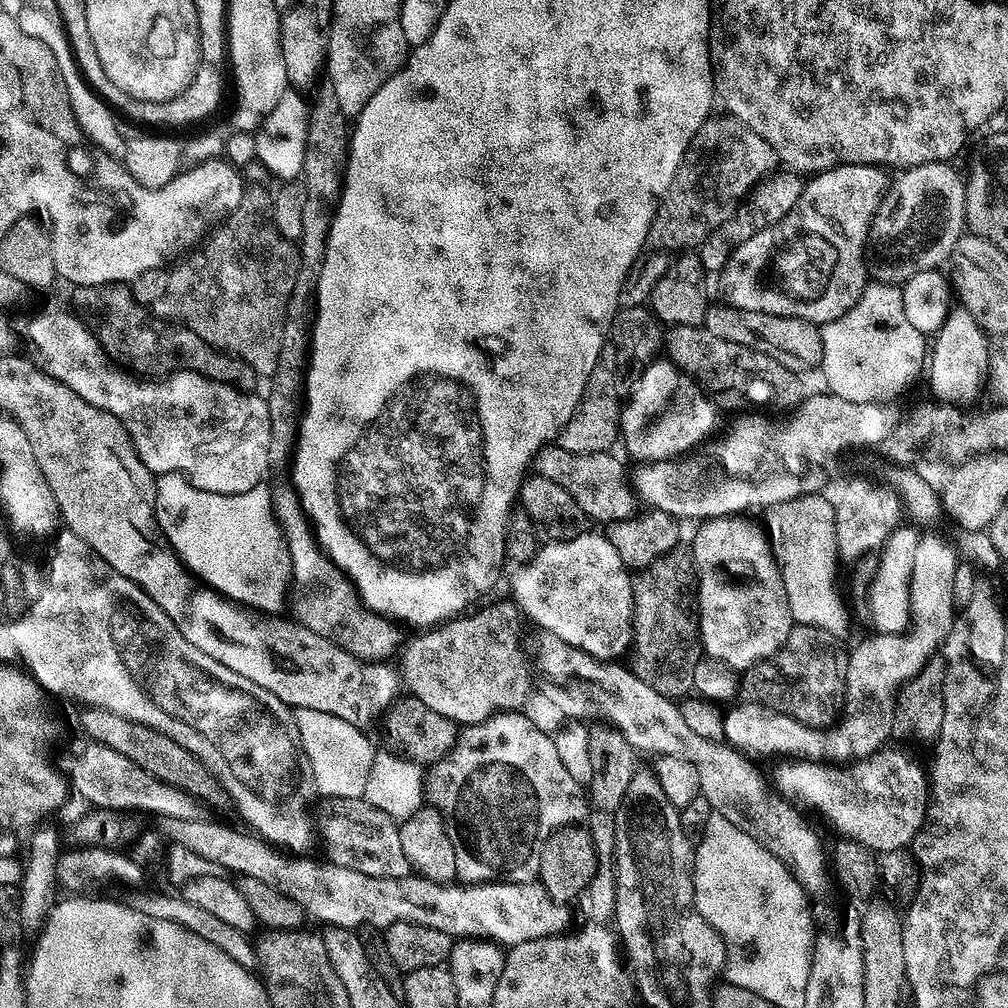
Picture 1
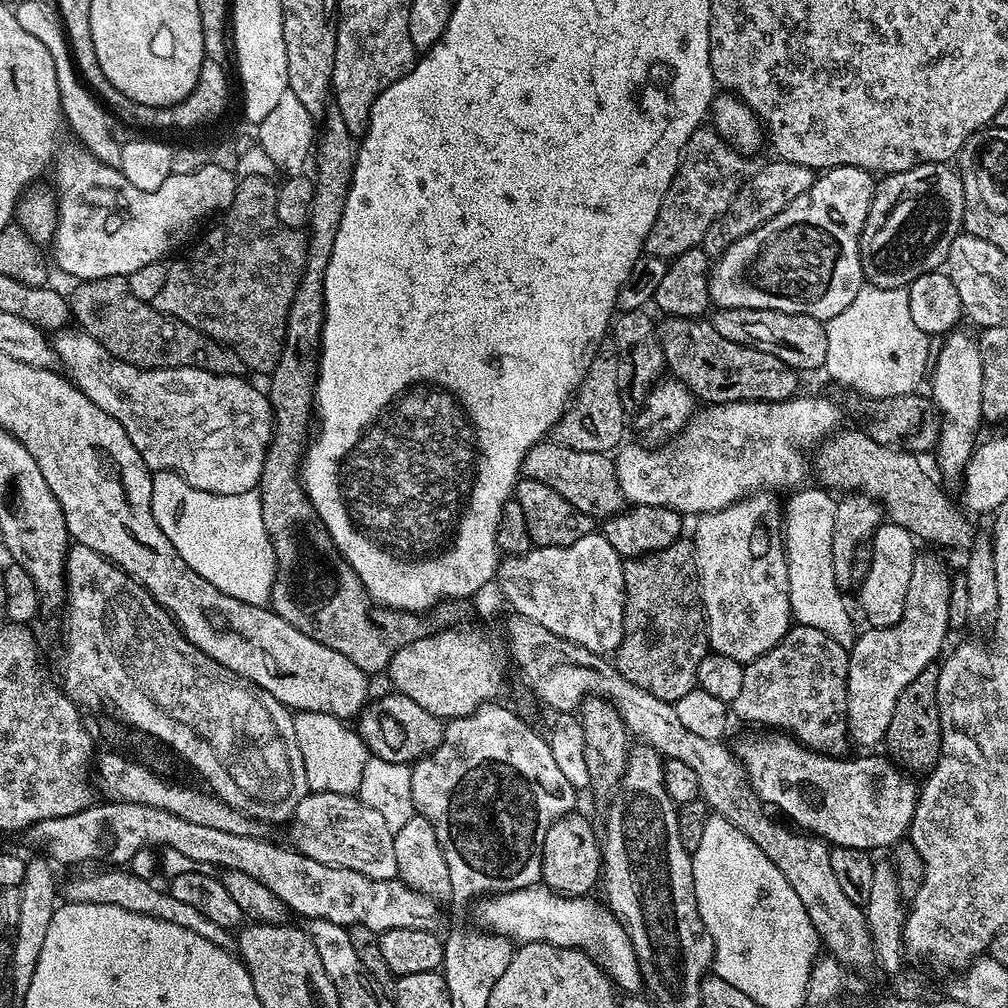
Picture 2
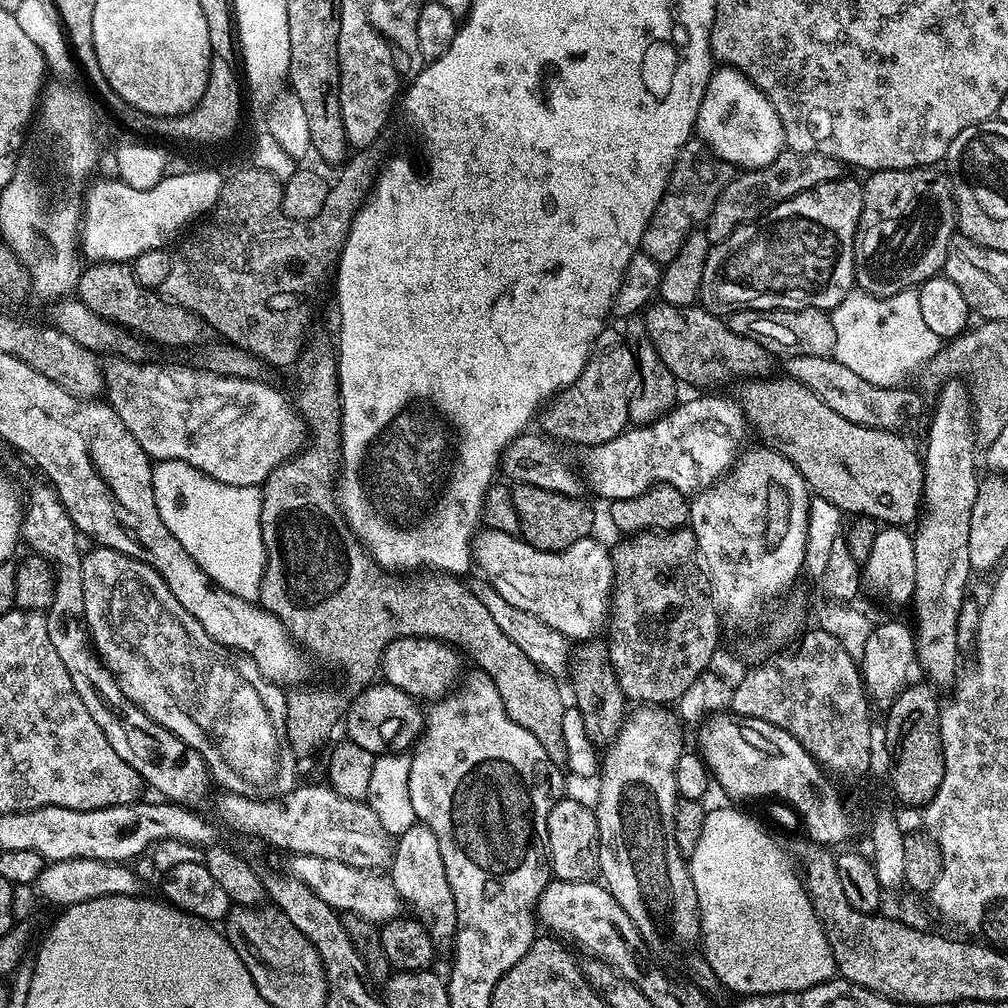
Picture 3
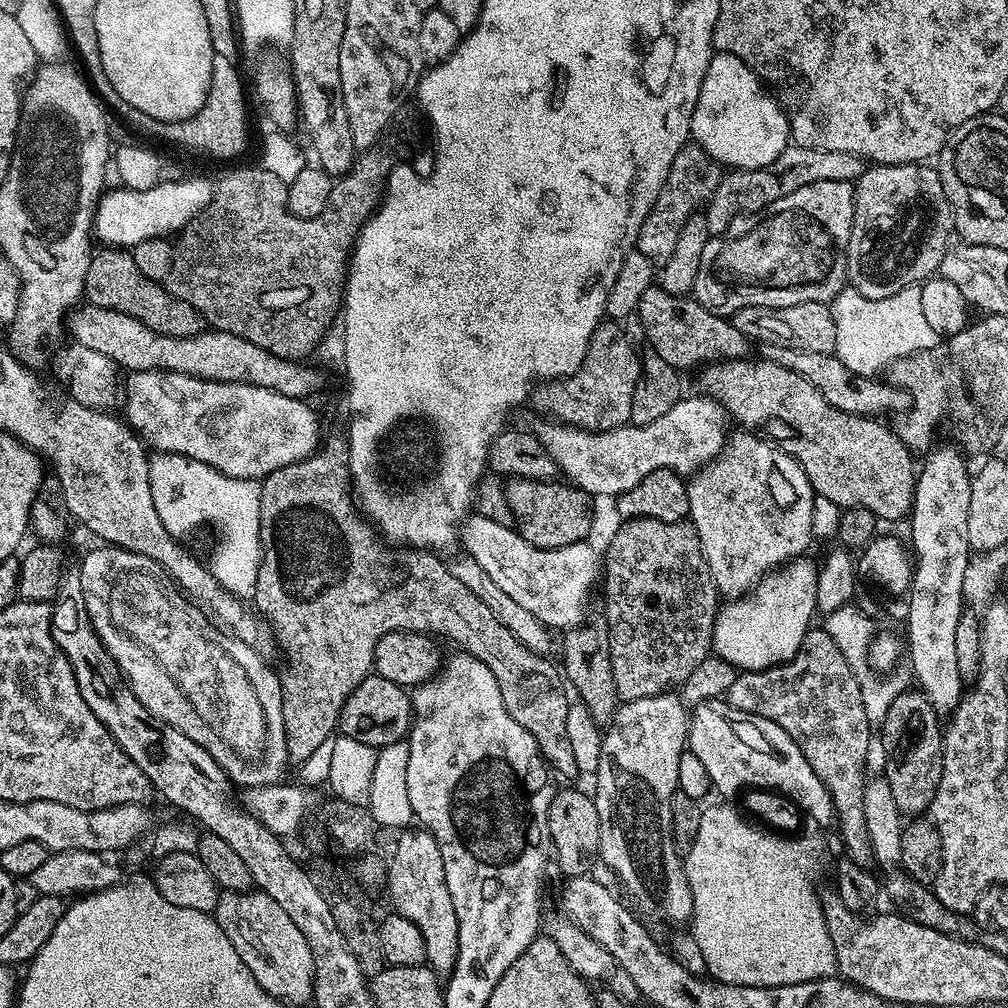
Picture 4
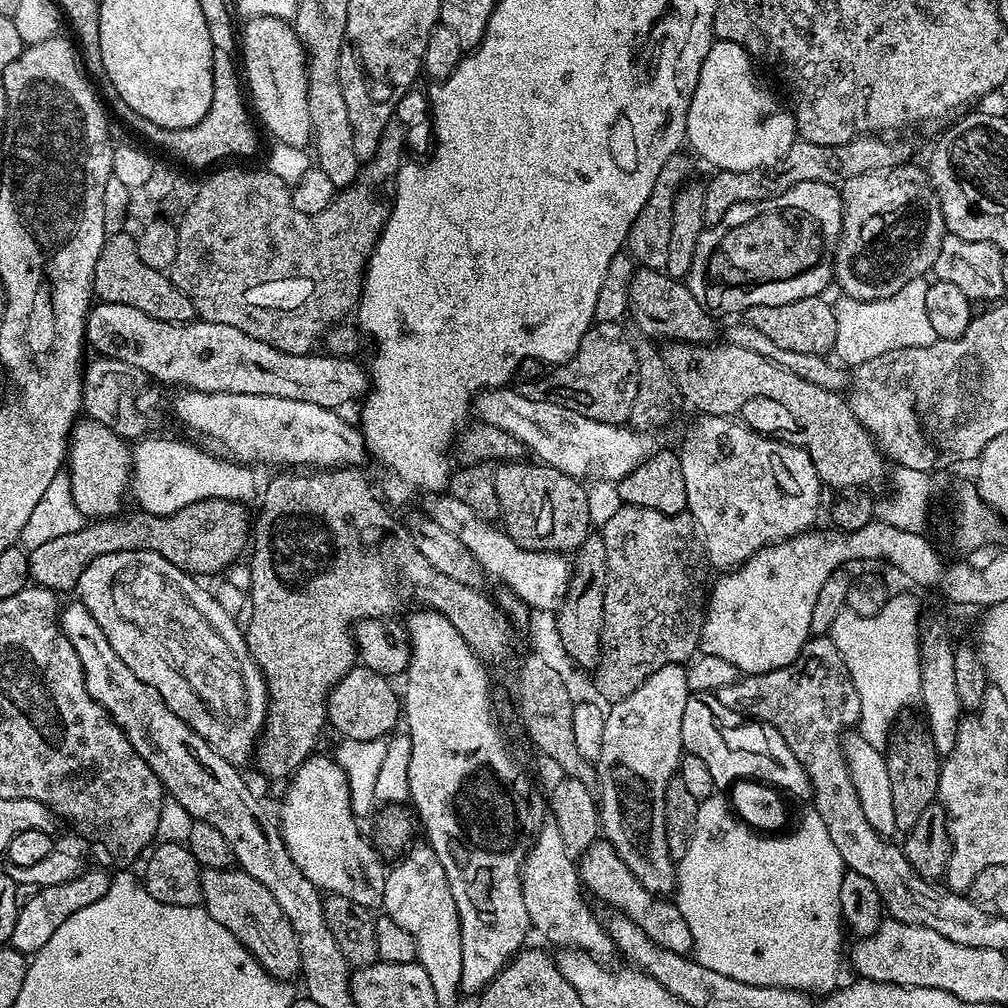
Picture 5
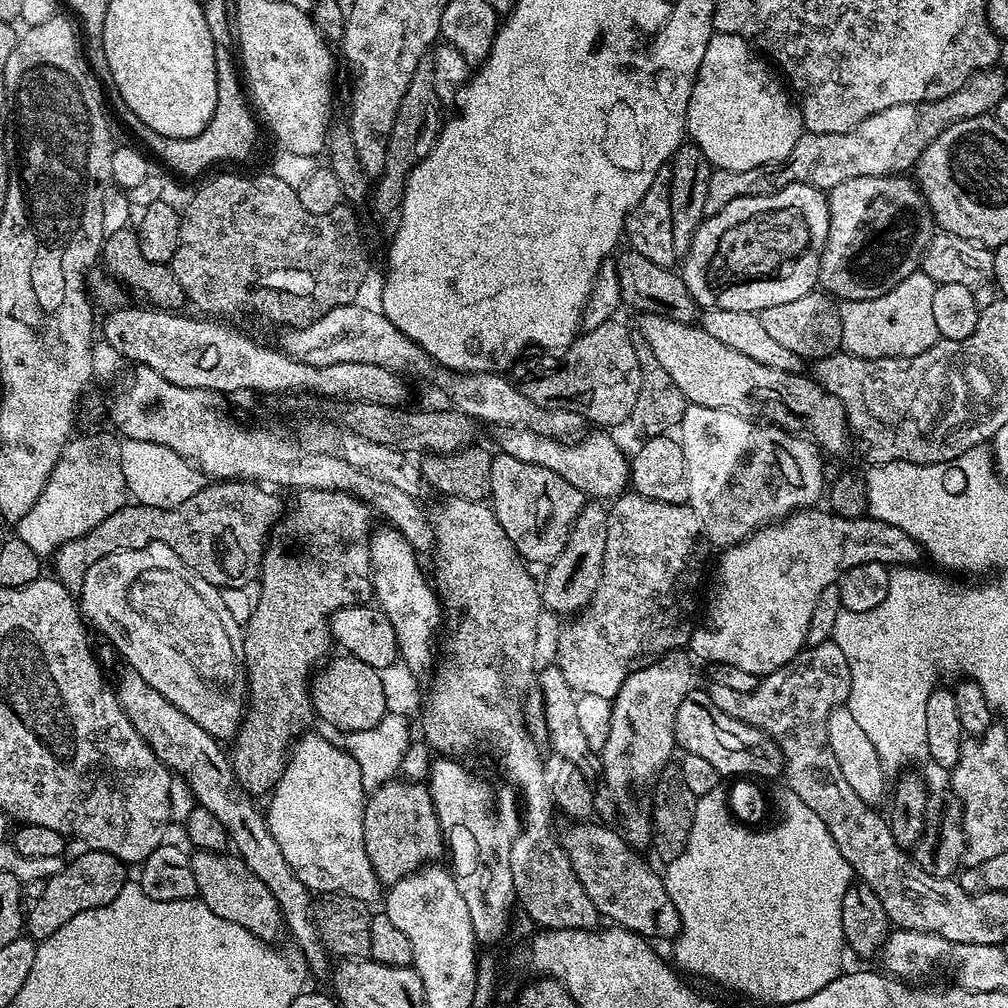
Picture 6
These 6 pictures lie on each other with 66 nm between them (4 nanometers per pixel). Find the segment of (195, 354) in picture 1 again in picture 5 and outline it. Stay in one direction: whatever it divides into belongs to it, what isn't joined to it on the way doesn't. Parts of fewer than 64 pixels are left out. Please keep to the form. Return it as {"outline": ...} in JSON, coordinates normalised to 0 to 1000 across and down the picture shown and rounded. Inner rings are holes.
{"outline":[[[118,228],[118,229],[112,229],[110,233],[106,235],[103,239],[103,243],[101,244],[101,252],[97,252],[97,260],[93,264],[93,280],[91,281],[91,288],[92,291],[102,301],[104,302],[120,302],[121,304],[133,304],[136,308],[141,308],[141,312],[149,312],[149,315],[157,315],[161,319],[173,319],[174,321],[187,321],[189,319],[189,317],[195,316],[194,308],[192,306],[192,301],[188,300],[188,296],[185,294],[173,282],[173,280],[170,278],[167,270],[158,270],[157,268],[153,268],[149,264],[145,264],[145,260],[141,260],[141,256],[137,256],[137,244],[135,243],[135,234],[132,233],[132,231],[125,230],[126,228]]]}

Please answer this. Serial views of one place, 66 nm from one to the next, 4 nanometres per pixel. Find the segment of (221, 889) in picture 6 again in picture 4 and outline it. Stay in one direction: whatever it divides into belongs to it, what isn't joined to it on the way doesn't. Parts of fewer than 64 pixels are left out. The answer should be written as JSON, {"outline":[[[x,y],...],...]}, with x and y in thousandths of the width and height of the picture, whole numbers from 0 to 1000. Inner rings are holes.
{"outline":[[[257,883],[219,884],[212,911],[224,931],[228,931],[228,938],[232,938],[236,950],[244,954],[248,966],[252,966],[256,978],[260,978],[264,986],[282,998],[311,995],[313,982],[312,948],[296,919],[292,919],[292,914],[276,895],[272,895],[272,891]]]}

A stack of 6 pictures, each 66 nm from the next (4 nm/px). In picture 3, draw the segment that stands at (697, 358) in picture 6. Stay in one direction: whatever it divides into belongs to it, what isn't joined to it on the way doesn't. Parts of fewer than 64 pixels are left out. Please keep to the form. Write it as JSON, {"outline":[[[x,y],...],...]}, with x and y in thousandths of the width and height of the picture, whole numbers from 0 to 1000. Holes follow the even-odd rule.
{"outline":[[[777,375],[778,377],[761,376],[759,379],[746,379],[741,382],[742,385],[736,394],[736,402],[739,408],[750,411],[751,419],[754,420],[754,429],[760,433],[764,438],[765,443],[771,448],[775,448],[786,459],[789,464],[794,467],[796,474],[802,480],[803,489],[807,493],[823,498],[829,504],[833,505],[836,509],[843,508],[845,512],[860,512],[867,517],[872,518],[874,521],[880,523],[902,523],[903,519],[906,520],[912,513],[916,495],[917,495],[917,461],[915,459],[915,452],[912,447],[909,448],[896,437],[892,428],[879,428],[877,426],[860,425],[858,422],[849,422],[847,419],[840,418],[835,415],[833,411],[829,411],[827,407],[823,407],[819,400],[815,399],[813,394],[809,392],[799,381],[794,381],[790,376]]]}

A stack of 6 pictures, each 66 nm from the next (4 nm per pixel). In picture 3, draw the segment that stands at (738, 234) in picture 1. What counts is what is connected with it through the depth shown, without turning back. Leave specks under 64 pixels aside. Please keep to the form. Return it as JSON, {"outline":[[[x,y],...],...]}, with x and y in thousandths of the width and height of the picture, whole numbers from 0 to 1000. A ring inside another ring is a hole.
{"outline":[[[779,149],[772,157],[768,157],[768,161],[760,165],[727,174],[720,188],[716,188],[716,192],[710,195],[708,208],[702,213],[700,233],[703,243],[712,244],[716,239],[723,238],[731,226],[735,226],[737,222],[753,219],[771,202],[780,200],[813,183],[824,183],[834,178],[833,170],[835,170],[833,160],[822,155]]]}

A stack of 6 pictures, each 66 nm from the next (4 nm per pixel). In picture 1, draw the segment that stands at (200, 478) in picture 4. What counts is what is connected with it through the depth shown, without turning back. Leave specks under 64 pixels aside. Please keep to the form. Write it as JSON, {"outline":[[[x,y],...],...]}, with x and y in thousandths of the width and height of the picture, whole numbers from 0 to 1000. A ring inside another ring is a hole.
{"outline":[[[164,468],[155,472],[155,519],[159,521],[159,527],[162,535],[165,537],[168,544],[178,553],[180,561],[191,572],[199,571],[201,578],[206,583],[217,588],[218,591],[233,597],[235,600],[241,601],[246,605],[264,605],[260,603],[271,603],[271,608],[278,609],[282,603],[282,598],[287,598],[288,584],[291,582],[292,574],[290,571],[290,563],[292,552],[286,549],[288,547],[287,541],[284,539],[281,525],[278,524],[278,519],[274,515],[271,508],[270,493],[271,489],[264,486],[265,483],[259,482],[256,484],[249,484],[240,490],[232,490],[225,492],[224,490],[216,490],[215,488],[205,488],[199,484],[193,484],[183,472],[178,468]]]}

